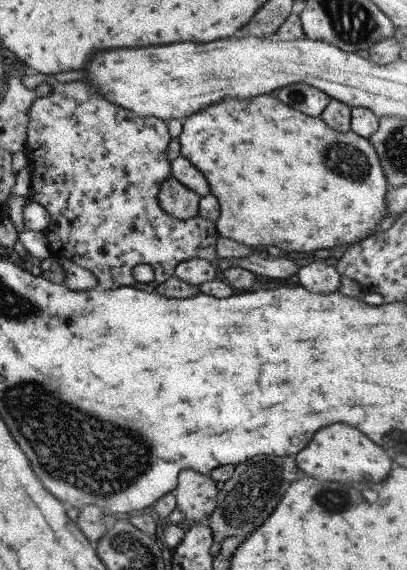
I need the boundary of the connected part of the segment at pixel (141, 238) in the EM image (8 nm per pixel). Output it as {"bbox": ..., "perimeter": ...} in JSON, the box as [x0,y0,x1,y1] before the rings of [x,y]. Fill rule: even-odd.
{"bbox":[21,72,220,293],"perimeter":[[[23,72],[21,82],[31,91],[41,84],[51,86],[50,94],[36,97],[31,104],[24,154],[31,180],[29,198],[49,212],[50,224],[44,234],[55,258],[65,257],[89,270],[97,278],[98,287],[105,292],[132,286],[149,293],[174,276],[177,266],[183,262],[197,258],[212,263],[218,258],[216,242],[220,236],[216,224],[199,216],[178,220],[159,206],[159,190],[167,178],[173,177],[167,152],[172,140],[168,122],[153,116],[138,116],[134,111],[117,106],[84,81],[59,82],[54,75]],[[139,264],[149,264],[153,268],[153,282],[142,284],[133,280],[132,270]]]}

